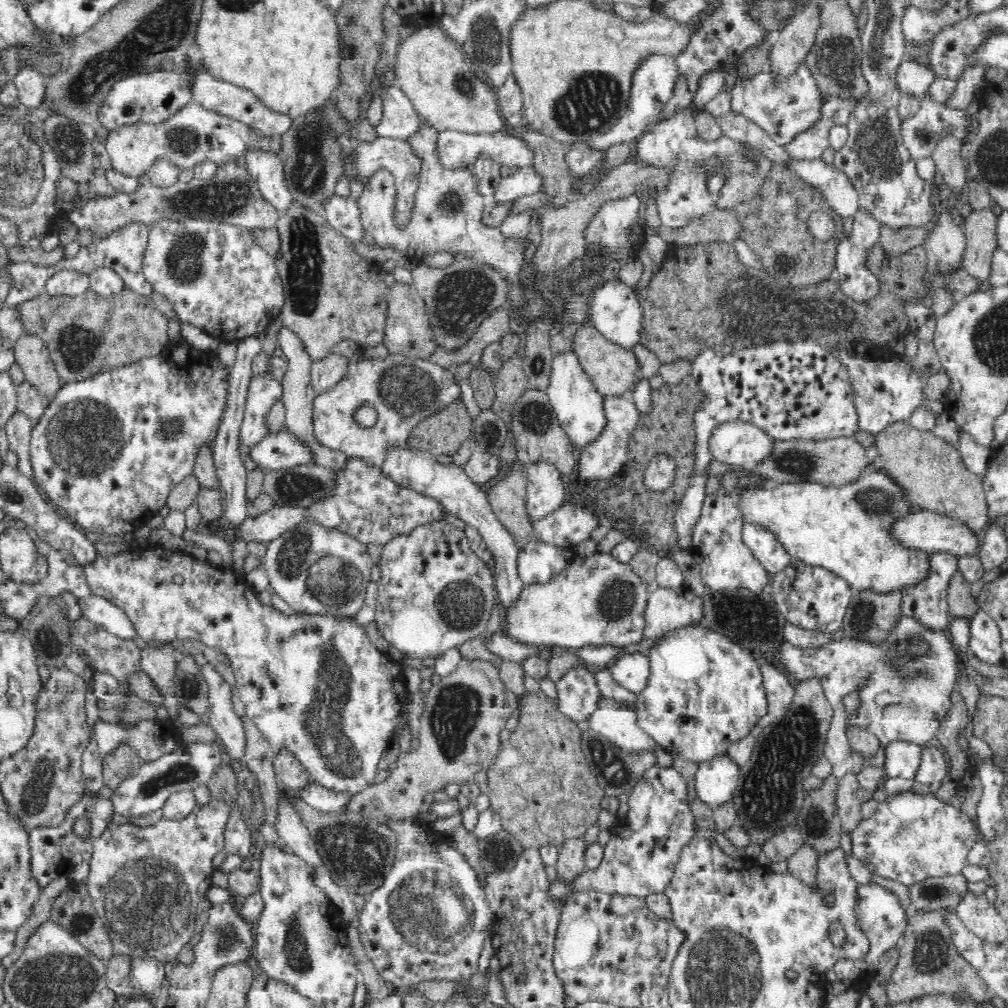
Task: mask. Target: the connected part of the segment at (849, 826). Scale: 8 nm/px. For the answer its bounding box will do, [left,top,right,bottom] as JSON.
[836,774,863,834]

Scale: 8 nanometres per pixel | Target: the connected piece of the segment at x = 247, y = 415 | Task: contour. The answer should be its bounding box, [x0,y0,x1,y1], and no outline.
[239,368,283,469]

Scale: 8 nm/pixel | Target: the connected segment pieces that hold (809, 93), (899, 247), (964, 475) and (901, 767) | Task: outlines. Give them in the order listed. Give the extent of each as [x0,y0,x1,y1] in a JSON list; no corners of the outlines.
[[730,62,821,147],[879,224,930,255],[871,421,990,533],[885,741,923,780]]

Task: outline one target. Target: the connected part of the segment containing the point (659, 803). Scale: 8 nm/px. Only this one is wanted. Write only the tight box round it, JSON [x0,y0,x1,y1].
[564,765,696,899]

